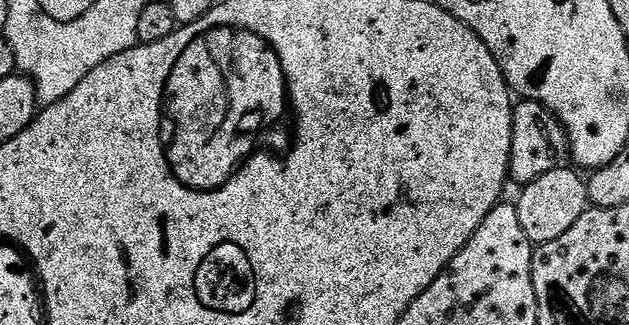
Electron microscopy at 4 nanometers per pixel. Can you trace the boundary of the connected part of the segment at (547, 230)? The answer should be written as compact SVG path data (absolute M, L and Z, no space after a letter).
M573 166L554 167L544 177L536 177L536 181L525 184L516 198L516 206L520 213L520 225L524 233L528 233L528 241L535 245L556 241L556 237L568 233L576 221L591 206L586 188L586 179L578 176Z

